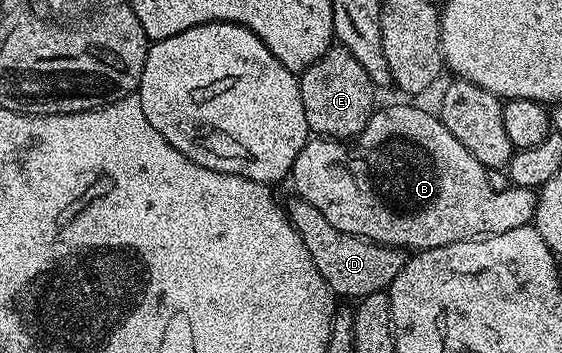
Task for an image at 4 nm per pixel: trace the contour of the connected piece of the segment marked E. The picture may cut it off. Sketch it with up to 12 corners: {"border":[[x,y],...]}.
{"border":[[348,49],[300,72],[317,137],[356,140],[375,84]]}

